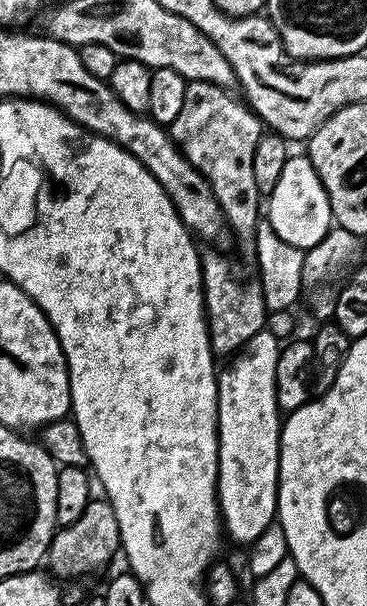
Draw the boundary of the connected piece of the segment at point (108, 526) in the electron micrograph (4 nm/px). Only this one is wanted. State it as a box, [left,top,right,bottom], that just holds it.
[46,499,120,579]

